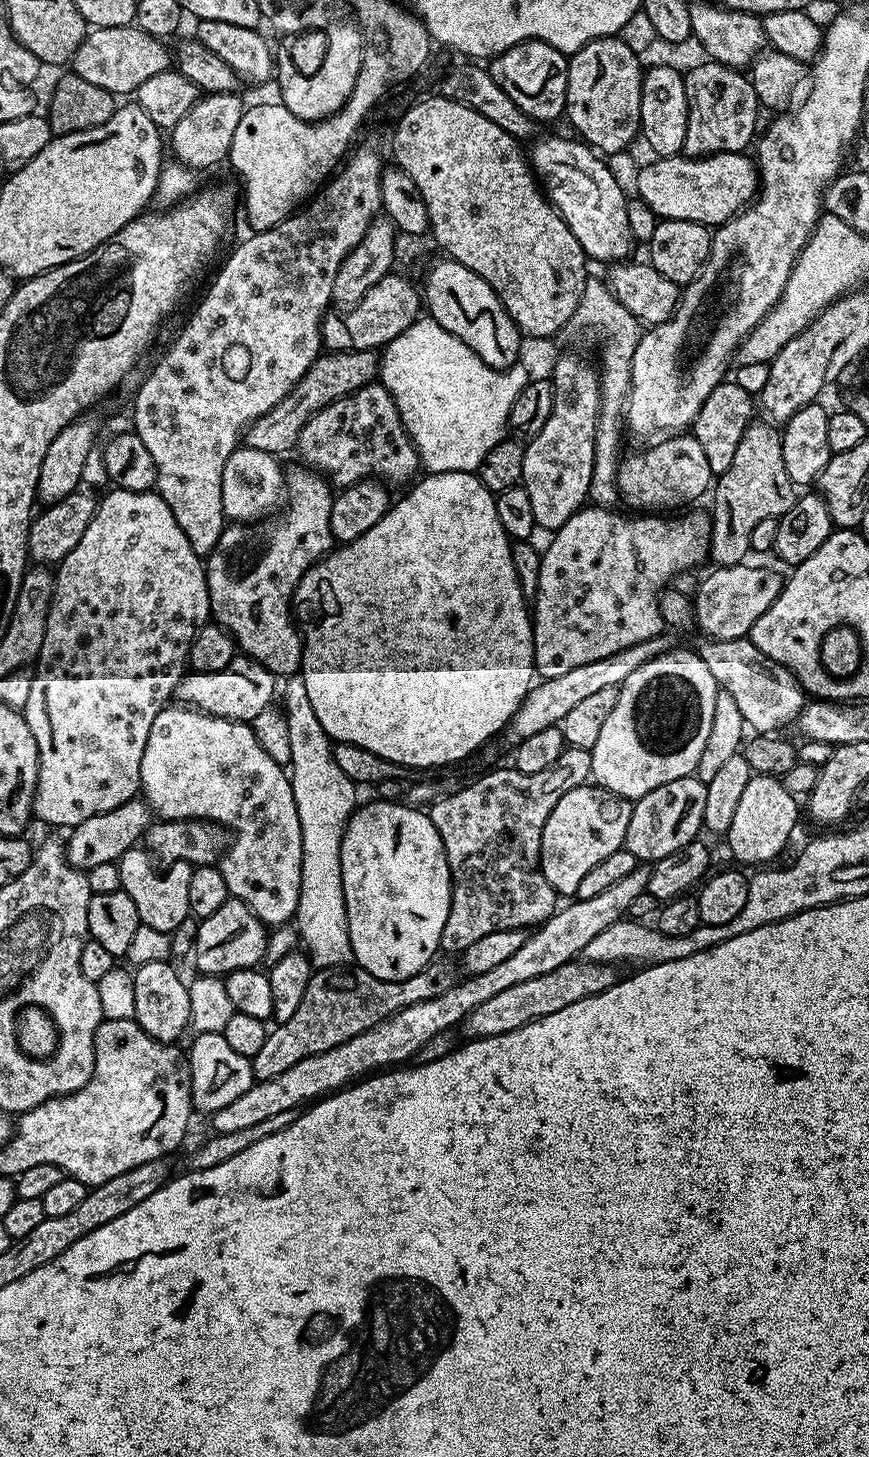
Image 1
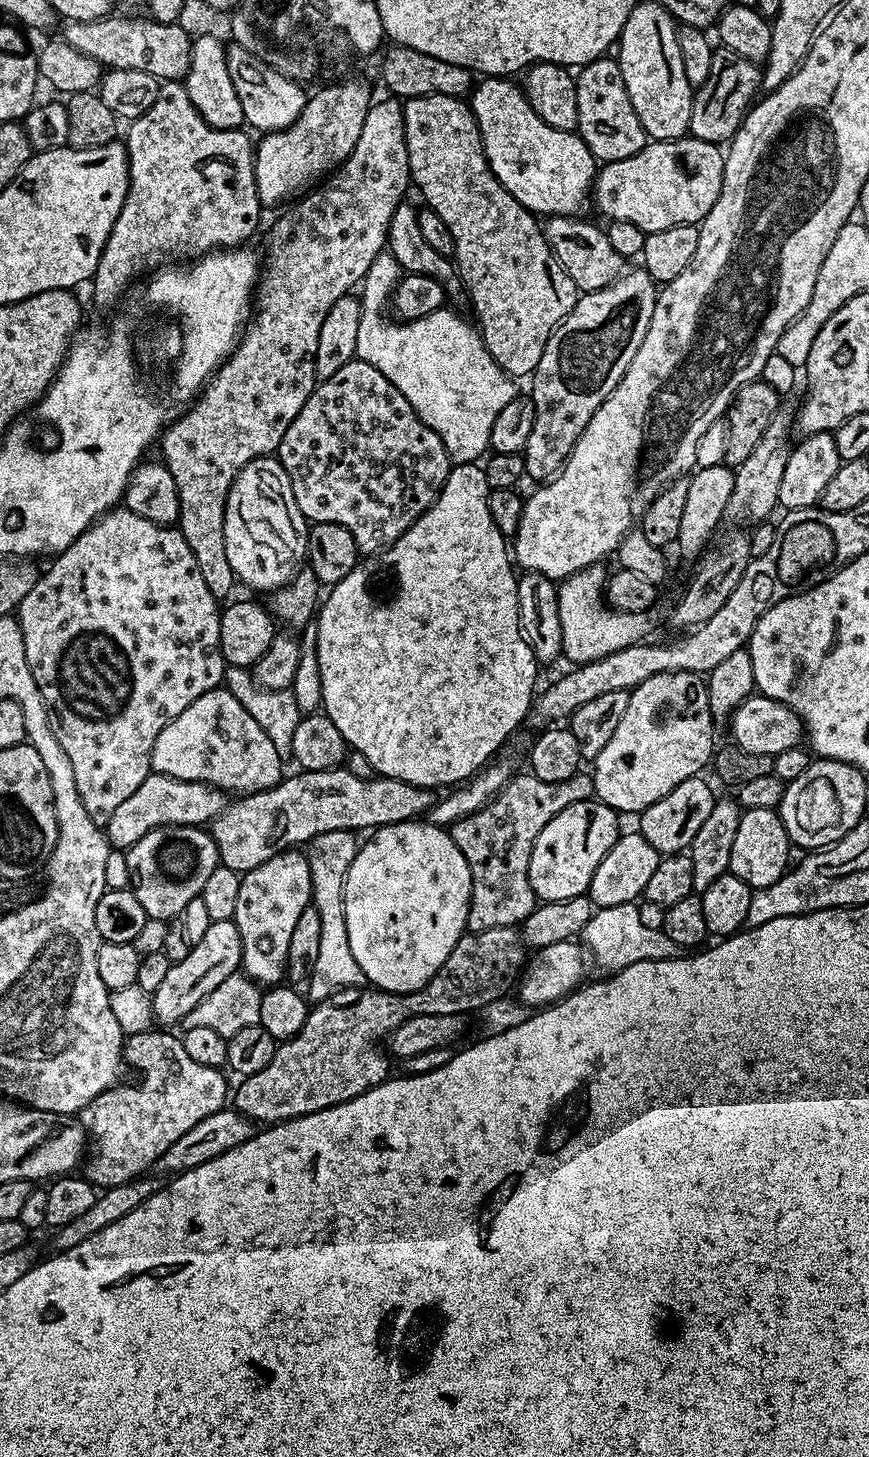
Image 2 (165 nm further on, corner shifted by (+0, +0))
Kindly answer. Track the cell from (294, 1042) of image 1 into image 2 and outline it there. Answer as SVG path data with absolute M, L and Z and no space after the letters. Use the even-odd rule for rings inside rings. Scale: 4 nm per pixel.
M515 927L510 928L491 928L485 932L474 932L471 934L461 935L460 941L454 946L454 950L450 950L450 958L446 958L446 962L442 962L442 966L439 970L430 977L422 987L416 989L415 992L401 992L399 994L395 992L385 992L375 986L354 987L354 988L339 988L336 992L330 994L324 1001L318 1001L313 1003L308 1010L308 1017L304 1019L304 1025L298 1030L296 1036L291 1036L290 1039L283 1041L277 1047L274 1058L270 1058L270 1062L266 1066L262 1066L262 1070L258 1070L252 1076L243 1077L239 1082L240 1085L235 1085L234 1088L234 1100L236 1096L236 1104L234 1103L235 1111L240 1112L243 1116L247 1116L249 1120L253 1122L259 1122L259 1120L265 1120L265 1125L271 1126L277 1122L283 1122L286 1120L292 1120L295 1116L305 1116L306 1114L314 1114L318 1110L326 1110L330 1106L338 1106L344 1104L350 1098L354 1098L358 1094L362 1094L366 1090L370 1090L374 1086L378 1086L381 1082L389 1079L390 1072L388 1072L388 1060L389 1057L379 1052L376 1049L376 1043L380 1039L382 1041L385 1038L391 1036L391 1034L400 1029L400 1027L407 1022L408 1019L414 1018L416 1015L454 1015L459 1017L462 1012L472 1012L475 1010L481 1010L485 1006L494 1002L495 999L505 995L509 991L508 987L517 983L518 977L521 975L522 969L526 963L526 948L522 943L522 937Z

